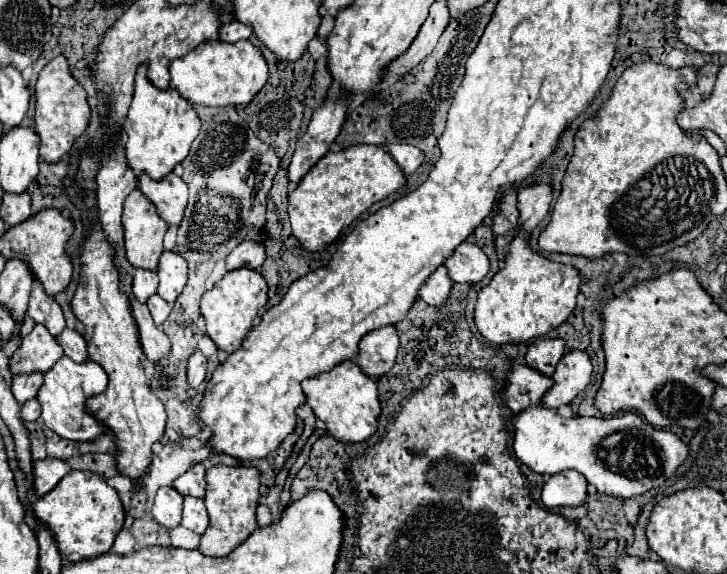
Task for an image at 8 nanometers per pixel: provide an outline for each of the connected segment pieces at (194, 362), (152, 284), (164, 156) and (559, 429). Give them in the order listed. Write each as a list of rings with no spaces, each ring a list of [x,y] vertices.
[[[195,351],[189,357],[189,365],[187,365],[187,383],[195,389],[205,381],[207,375],[207,357],[201,351]]]
[[[135,269],[133,273],[133,293],[135,297],[145,303],[149,295],[157,293],[157,273],[155,271],[143,271],[143,269]]]
[[[139,65],[135,75],[133,101],[123,121],[123,131],[127,135],[127,159],[135,175],[139,177],[145,171],[153,179],[163,179],[169,171],[173,171],[177,163],[187,157],[191,143],[199,135],[199,127],[201,121],[197,119],[191,103],[183,99],[173,87],[169,87],[167,91],[159,91],[147,79],[147,65]]]
[[[527,407],[515,415],[515,455],[541,475],[555,475],[565,469],[583,473],[599,493],[631,499],[651,489],[659,489],[665,479],[671,479],[689,455],[689,445],[679,435],[655,429],[639,415],[623,413],[611,419],[603,417],[573,417],[563,419],[555,409]]]

